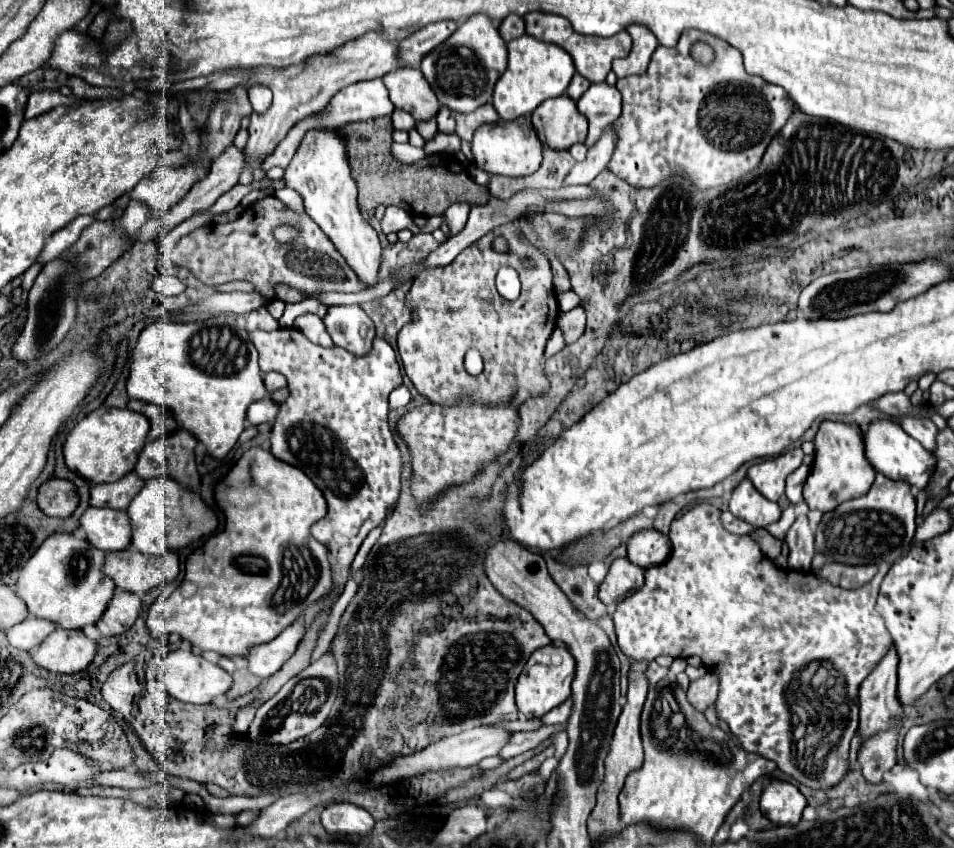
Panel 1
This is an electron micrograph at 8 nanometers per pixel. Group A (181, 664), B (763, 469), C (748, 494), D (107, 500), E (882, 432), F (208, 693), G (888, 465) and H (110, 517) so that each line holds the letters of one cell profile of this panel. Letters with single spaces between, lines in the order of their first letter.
A F
B
C
D
E G
H

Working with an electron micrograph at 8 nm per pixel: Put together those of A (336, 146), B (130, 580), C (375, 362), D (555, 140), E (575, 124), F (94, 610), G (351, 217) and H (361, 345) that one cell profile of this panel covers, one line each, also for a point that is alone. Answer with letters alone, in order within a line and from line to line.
A G
B
C
D E
F
H

